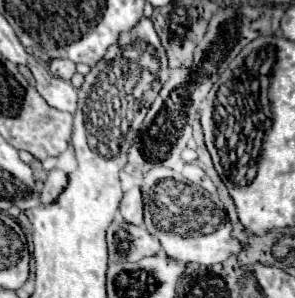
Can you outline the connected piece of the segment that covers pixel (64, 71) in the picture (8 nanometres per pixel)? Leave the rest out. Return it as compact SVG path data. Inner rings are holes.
M58 58L58 60L50 60L48 70L50 70L50 74L54 74L54 76L58 76L58 78L70 80L70 78L74 76L74 72L76 72L76 64L70 62L70 60L60 60L60 58Z

